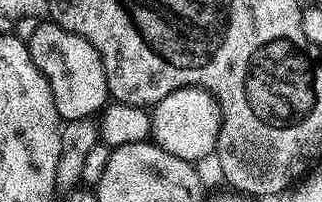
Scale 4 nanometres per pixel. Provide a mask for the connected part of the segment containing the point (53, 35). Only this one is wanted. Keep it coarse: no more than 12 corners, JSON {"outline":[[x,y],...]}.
{"outline":[[50,19],[26,43],[64,122],[109,101],[101,55]]}

